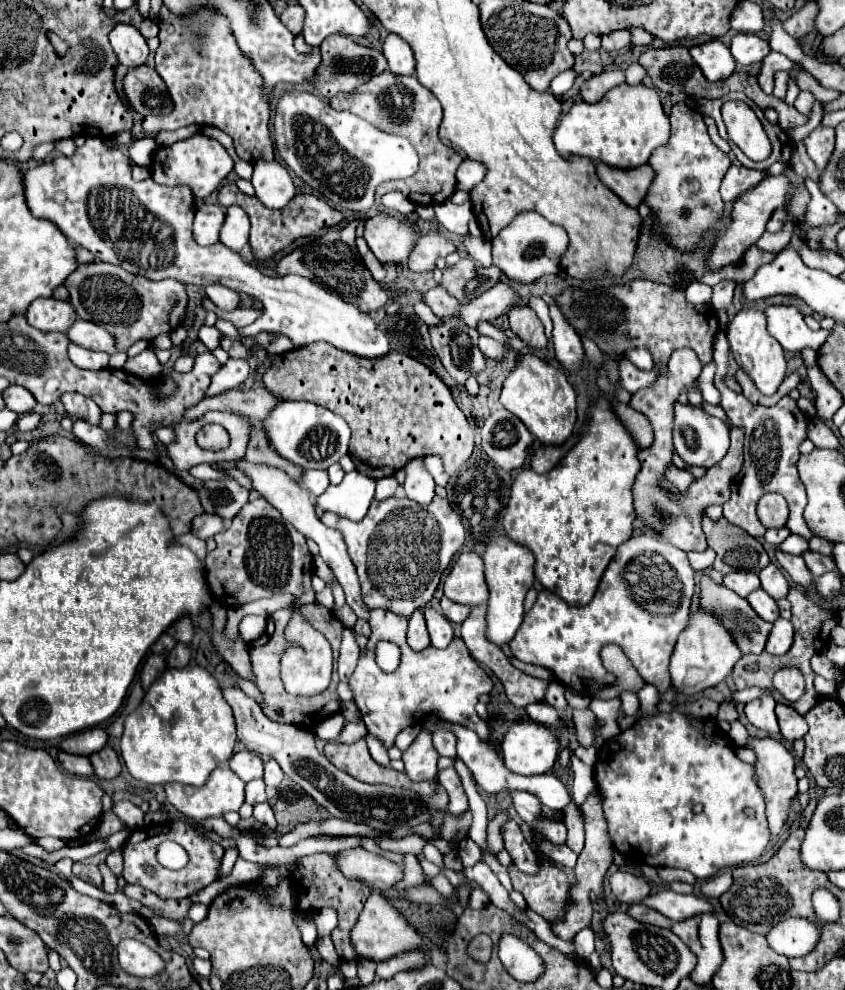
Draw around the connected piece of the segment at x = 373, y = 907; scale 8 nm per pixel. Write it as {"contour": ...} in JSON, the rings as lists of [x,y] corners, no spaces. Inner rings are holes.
{"contour":[[[371,894],[369,900],[365,902],[365,908],[363,908],[357,924],[351,930],[351,942],[359,956],[371,958],[371,960],[389,960],[393,956],[399,956],[403,952],[411,952],[411,950],[423,950],[431,956],[431,948],[421,940],[421,936],[415,932],[415,928],[409,926],[407,920],[399,914],[399,910],[389,900],[385,900],[381,894]]]}

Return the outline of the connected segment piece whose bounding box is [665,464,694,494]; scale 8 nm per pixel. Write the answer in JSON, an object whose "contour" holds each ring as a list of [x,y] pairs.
{"contour":[[[674,464],[669,465],[666,470],[665,477],[683,494],[687,491],[694,479],[694,476],[689,471],[679,469]]]}

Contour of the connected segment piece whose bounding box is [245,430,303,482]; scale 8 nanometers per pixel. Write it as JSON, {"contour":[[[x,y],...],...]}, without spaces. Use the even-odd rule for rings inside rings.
{"contour":[[[253,430],[251,432],[251,442],[247,446],[245,458],[249,462],[265,462],[265,464],[273,464],[273,466],[285,468],[291,474],[291,478],[297,478],[297,482],[299,482],[299,474],[303,472],[303,470],[299,470],[299,466],[291,466],[291,462],[283,462],[283,458],[279,458],[271,450],[271,446],[267,446],[267,440],[263,438],[263,430],[257,430],[257,432]]]}

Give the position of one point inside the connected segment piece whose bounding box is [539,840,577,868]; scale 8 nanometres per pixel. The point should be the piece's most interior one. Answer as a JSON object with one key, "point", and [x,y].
{"point":[562,855]}

